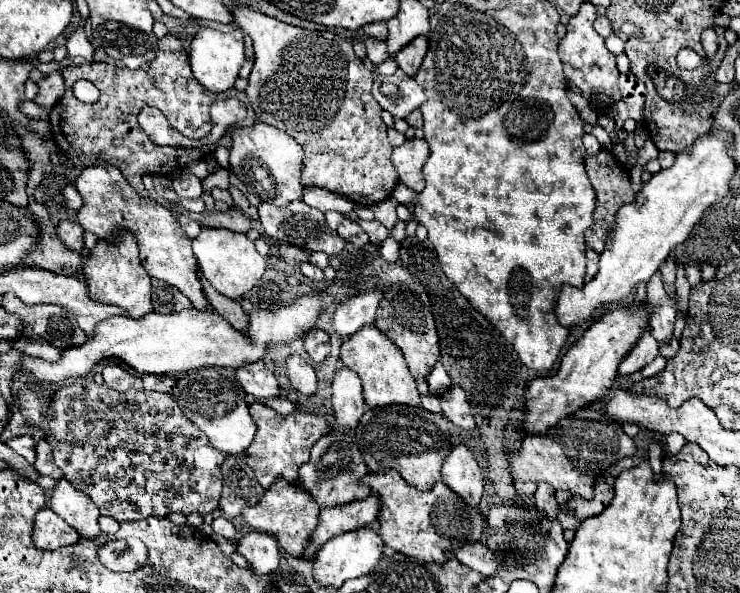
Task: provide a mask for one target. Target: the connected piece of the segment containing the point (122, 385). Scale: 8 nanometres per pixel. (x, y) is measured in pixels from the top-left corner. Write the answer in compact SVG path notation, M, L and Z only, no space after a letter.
M106 364L102 368L102 378L112 390L120 390L120 392L126 392L130 388L142 390L142 380L136 374L130 374L116 364Z

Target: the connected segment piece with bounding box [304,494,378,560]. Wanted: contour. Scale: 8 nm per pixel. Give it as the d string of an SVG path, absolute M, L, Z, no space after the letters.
M370 494L364 500L356 500L336 508L322 508L320 522L312 534L312 542L308 542L308 550L304 550L304 558L314 558L318 548L334 538L336 534L358 530L360 526L370 526L378 518L378 498Z

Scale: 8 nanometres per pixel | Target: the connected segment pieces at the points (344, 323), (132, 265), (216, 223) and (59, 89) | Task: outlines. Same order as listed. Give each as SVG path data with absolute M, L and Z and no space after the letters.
M366 290L338 306L334 314L334 330L338 336L346 338L358 332L366 324L374 324L378 302L382 300L382 290Z
M124 232L124 236L120 236L120 242L116 246L110 244L108 240L98 240L98 244L90 250L90 256L86 258L86 264L82 270L84 270L88 294L92 300L120 306L126 310L130 318L136 318L136 320L152 312L150 276L140 264L138 246L132 232Z
M240 210L228 212L210 212L200 220L202 228L226 228L232 232L248 232L252 228L252 220L246 218Z
M56 70L56 72L50 72L44 80L38 82L38 88L40 92L36 94L34 102L42 108L52 108L62 96L64 96L64 80L62 80L62 72Z

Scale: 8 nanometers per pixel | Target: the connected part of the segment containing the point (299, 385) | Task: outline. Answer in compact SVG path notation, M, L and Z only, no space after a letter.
M294 354L286 360L286 370L288 370L288 378L290 378L290 384L292 384L294 390L298 390L306 396L316 394L318 380L316 380L316 372L308 364L308 360Z

